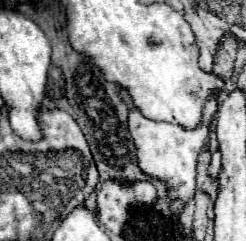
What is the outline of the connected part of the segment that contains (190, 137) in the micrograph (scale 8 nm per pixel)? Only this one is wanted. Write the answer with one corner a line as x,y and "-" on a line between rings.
208,97
208,105
204,107
204,125
198,125
196,129
180,129
180,125
172,123
158,123
142,117
136,109
130,111
128,117
128,129
136,145
136,157
138,157
138,167
148,179
158,179
164,183
168,189
168,205
170,211
180,217
186,203
194,199
196,193
196,165
198,165
198,155
208,141
208,123
212,115
216,113
216,97

